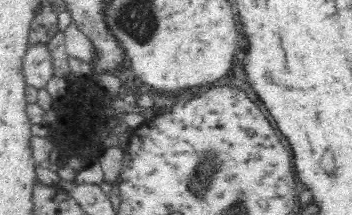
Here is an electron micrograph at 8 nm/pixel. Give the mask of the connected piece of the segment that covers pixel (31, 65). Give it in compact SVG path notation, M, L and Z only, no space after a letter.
M32 43L25 56L25 79L28 85L45 89L55 74L55 64L49 43Z

